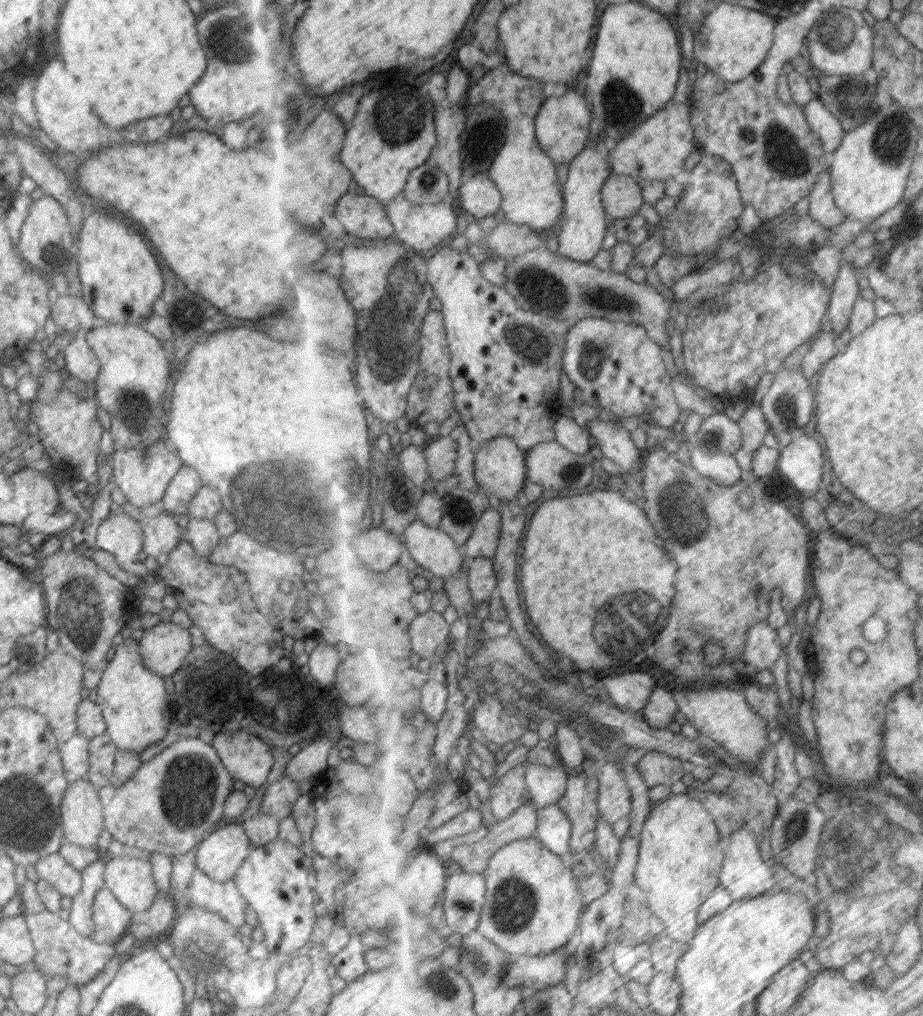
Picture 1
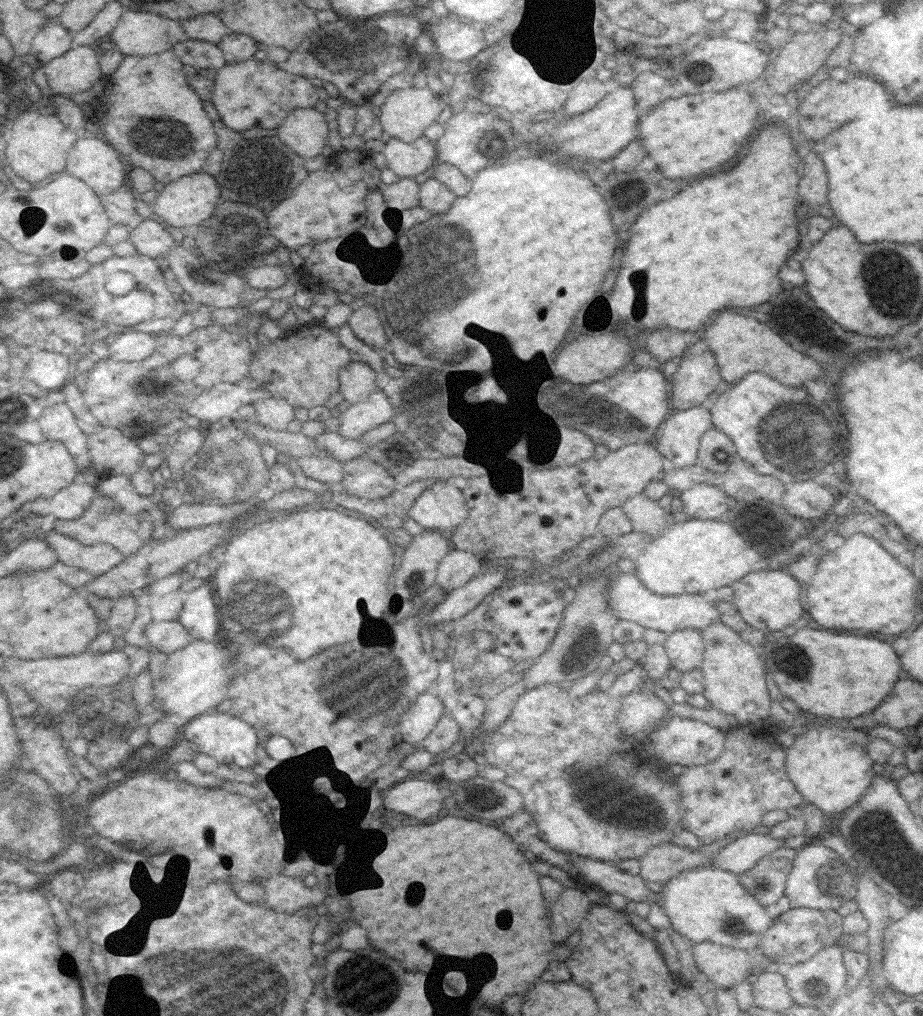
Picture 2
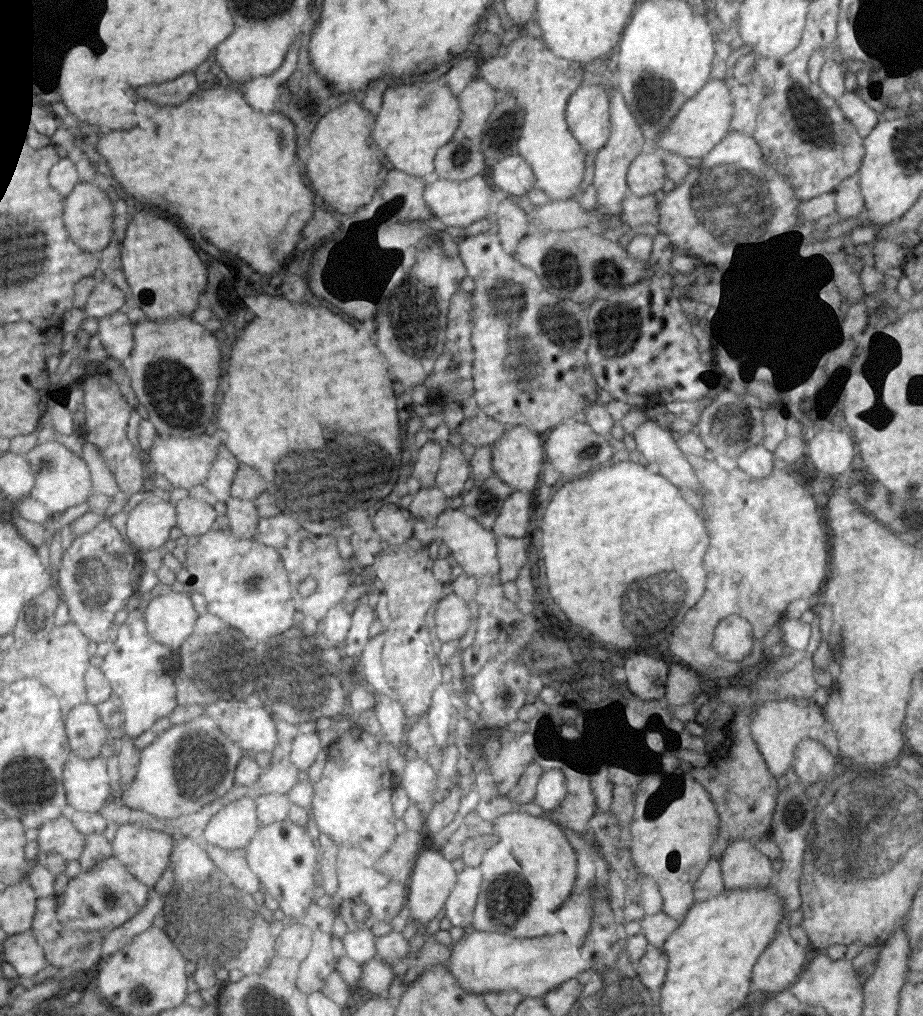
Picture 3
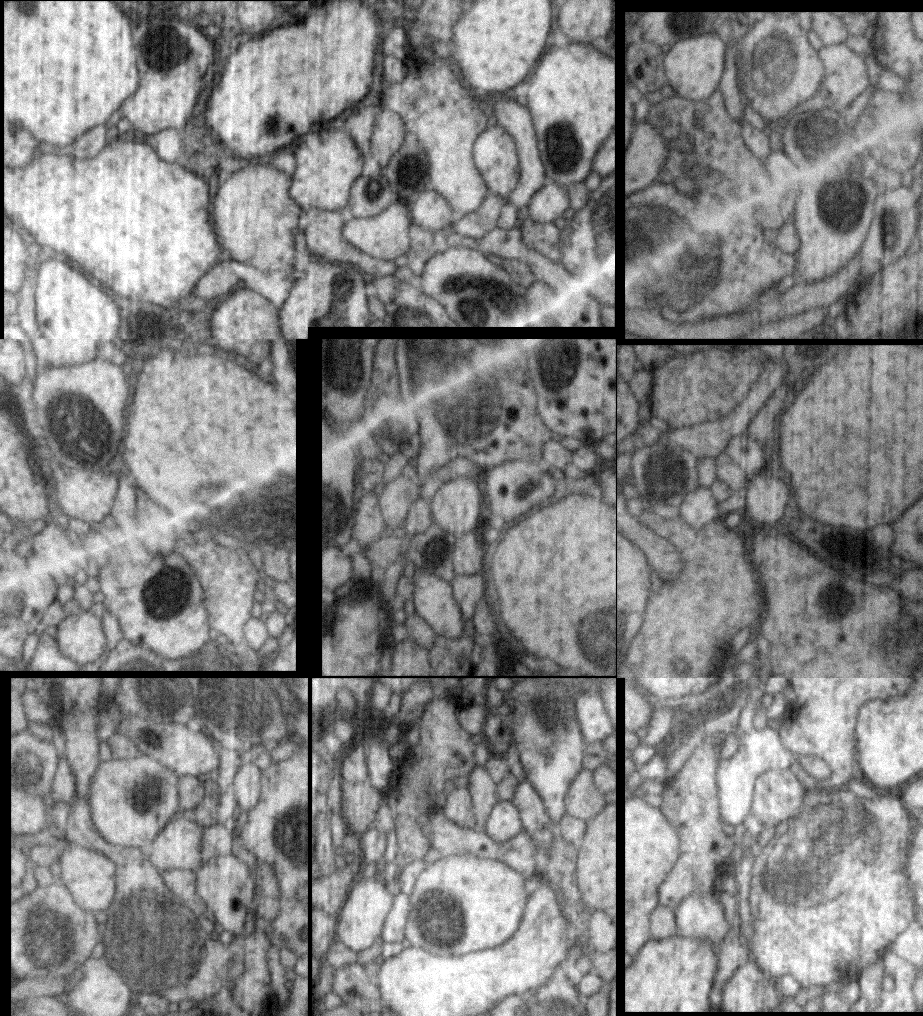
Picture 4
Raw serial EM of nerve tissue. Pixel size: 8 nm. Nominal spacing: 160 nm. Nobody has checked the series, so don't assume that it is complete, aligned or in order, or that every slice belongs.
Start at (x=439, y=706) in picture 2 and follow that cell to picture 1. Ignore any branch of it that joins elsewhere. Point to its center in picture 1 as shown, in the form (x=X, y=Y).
(x=721, y=468)

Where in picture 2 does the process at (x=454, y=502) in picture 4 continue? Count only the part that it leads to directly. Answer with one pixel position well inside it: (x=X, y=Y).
(x=440, y=507)

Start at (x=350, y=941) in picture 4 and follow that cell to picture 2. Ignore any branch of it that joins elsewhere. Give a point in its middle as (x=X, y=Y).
(x=47, y=370)

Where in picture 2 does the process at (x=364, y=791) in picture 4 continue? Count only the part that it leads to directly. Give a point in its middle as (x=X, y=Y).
(x=130, y=347)

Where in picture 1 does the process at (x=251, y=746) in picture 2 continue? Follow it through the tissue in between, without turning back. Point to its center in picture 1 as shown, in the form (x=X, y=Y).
(x=763, y=649)

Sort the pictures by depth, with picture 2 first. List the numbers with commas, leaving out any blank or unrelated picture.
2, 1, 3, 4

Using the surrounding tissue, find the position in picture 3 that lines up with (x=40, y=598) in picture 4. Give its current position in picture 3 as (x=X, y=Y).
(x=124, y=577)

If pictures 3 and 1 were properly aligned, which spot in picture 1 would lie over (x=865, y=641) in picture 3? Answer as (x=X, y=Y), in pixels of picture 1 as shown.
(x=842, y=657)

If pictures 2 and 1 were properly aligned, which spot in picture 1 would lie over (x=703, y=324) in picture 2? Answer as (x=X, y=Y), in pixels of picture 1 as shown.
(x=296, y=211)

